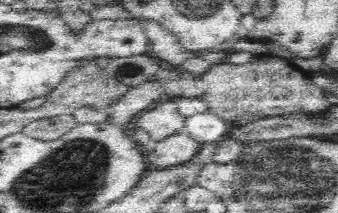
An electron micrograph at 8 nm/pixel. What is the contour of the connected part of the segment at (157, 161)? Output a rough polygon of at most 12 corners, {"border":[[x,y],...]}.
{"border":[[185,133],[167,136],[145,154],[147,169],[188,162],[201,144]]}

